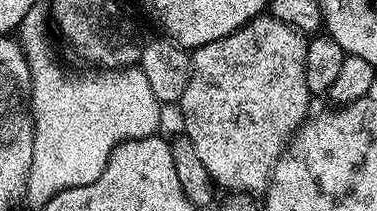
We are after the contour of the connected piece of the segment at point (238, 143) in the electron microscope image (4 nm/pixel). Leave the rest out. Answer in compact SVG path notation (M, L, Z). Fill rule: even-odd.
M275 16L254 17L232 34L193 49L188 86L180 101L184 135L196 146L208 174L219 189L231 192L265 193L270 176L291 136L307 119L312 93L304 78L304 58L308 40L298 29L280 22Z

